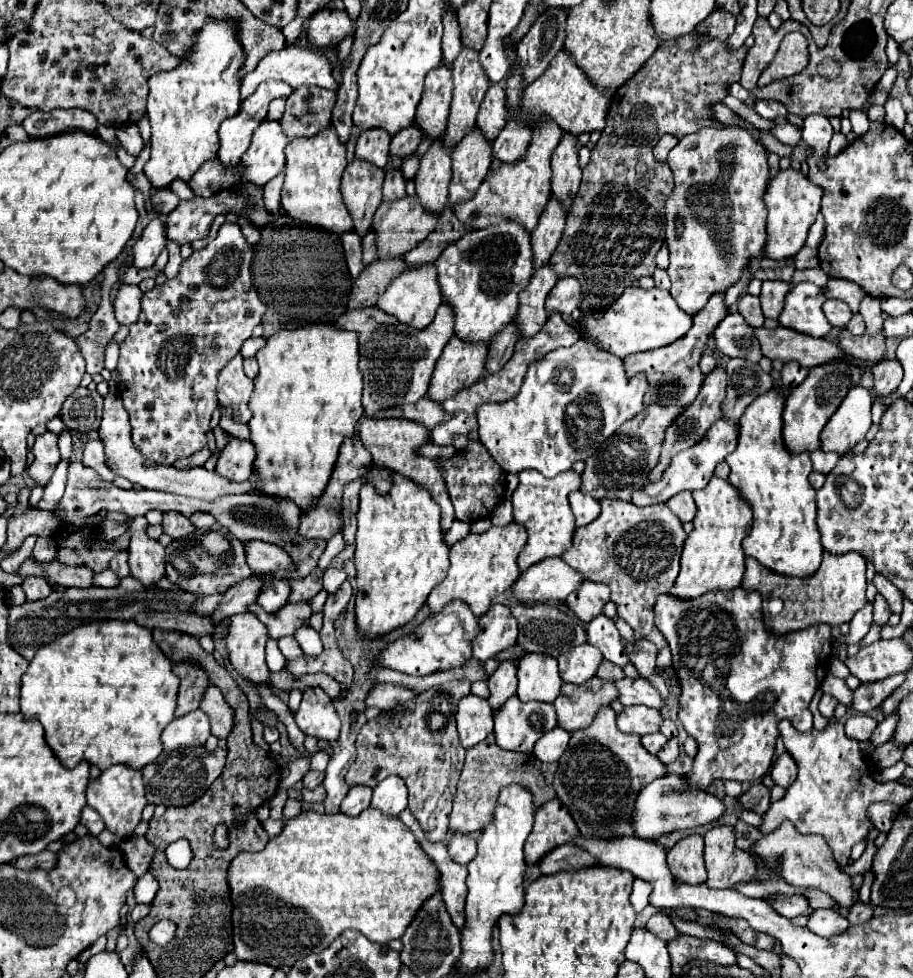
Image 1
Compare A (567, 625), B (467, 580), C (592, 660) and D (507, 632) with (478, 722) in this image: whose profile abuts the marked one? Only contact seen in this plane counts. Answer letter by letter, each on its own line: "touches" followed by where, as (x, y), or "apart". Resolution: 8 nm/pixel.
A: apart
B: apart
C: apart
D: apart

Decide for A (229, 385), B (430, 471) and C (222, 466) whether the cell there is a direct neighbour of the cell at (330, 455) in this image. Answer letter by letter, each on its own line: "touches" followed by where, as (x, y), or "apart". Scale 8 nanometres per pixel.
A: touches (248, 402)
B: touches (357, 424)
C: touches (253, 459)

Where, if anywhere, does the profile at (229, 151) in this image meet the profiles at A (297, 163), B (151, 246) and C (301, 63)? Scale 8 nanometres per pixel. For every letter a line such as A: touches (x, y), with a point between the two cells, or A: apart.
A: apart
B: apart
C: touches (271, 78)

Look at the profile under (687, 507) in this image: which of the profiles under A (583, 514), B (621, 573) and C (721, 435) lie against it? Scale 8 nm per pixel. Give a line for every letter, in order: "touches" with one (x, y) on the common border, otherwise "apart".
A: apart
B: touches (674, 513)
C: touches (679, 492)

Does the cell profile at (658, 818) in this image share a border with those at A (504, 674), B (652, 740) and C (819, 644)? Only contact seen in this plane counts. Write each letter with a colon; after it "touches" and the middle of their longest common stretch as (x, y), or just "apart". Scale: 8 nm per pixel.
A: apart
B: apart
C: touches (698, 789)

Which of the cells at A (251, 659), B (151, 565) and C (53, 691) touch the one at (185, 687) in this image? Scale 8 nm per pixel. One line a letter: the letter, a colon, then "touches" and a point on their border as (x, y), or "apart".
A: apart
B: apart
C: touches (176, 689)

